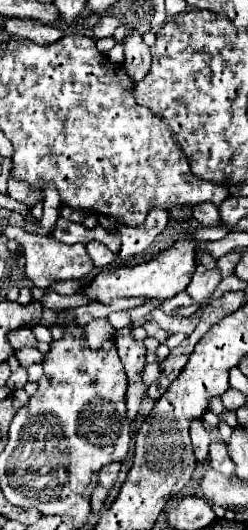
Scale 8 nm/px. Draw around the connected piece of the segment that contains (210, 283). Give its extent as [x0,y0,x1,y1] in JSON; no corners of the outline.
[186,265,220,305]

